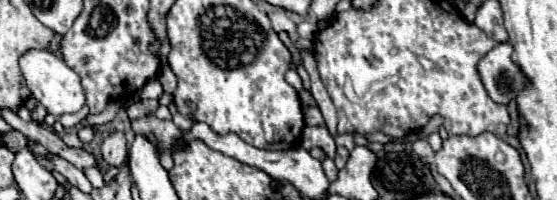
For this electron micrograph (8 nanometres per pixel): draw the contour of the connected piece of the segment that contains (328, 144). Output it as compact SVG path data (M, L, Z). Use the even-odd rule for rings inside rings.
M306 127L304 133L302 133L302 147L306 151L310 151L314 147L320 147L320 149L324 149L324 153L330 159L334 159L334 155L336 155L334 137L328 133L326 127Z

